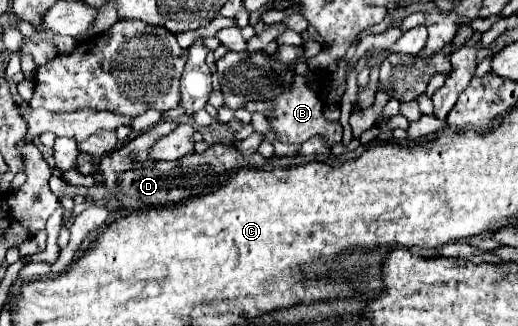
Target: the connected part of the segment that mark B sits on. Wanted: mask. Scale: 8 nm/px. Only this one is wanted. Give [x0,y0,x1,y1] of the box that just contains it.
[244,75,342,147]

